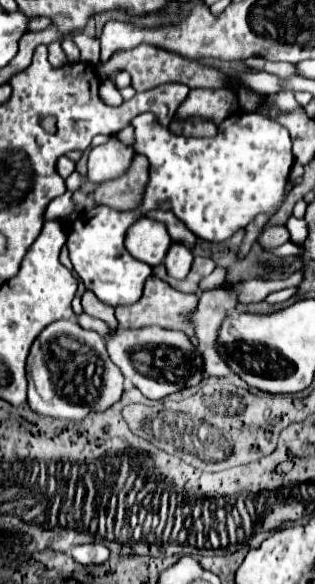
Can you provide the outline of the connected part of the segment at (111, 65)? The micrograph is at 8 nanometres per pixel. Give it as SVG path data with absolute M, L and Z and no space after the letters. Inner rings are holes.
M139 44L133 50L115 52L109 58L109 62L103 66L103 72L107 76L111 76L113 72L121 72L121 70L127 70L131 74L131 80L133 80L131 84L133 84L135 92L145 92L145 90L151 90L155 86L169 84L169 82L179 82L179 84L185 84L189 88L223 88L223 82L219 82L219 78L223 78L221 72L217 72L217 70L213 70L209 66L203 66L203 64L199 64L195 60L183 58L183 56L179 56L175 52L151 46L151 44Z

